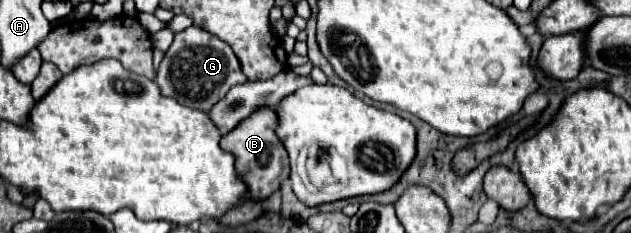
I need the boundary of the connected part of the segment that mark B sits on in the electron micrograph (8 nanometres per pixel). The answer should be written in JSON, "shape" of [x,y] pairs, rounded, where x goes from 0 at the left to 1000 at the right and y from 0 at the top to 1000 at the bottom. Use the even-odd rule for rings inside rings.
{"shape":[[[418,455],[396,489],[396,506],[384,515],[368,567],[361,567],[352,592],[352,635],[365,644],[374,670],[377,747],[393,790],[399,858],[425,850],[431,824],[444,807],[444,790],[460,747],[460,704],[453,695],[453,635],[447,627],[447,601],[437,584],[437,532],[441,532],[437,464]]]}

